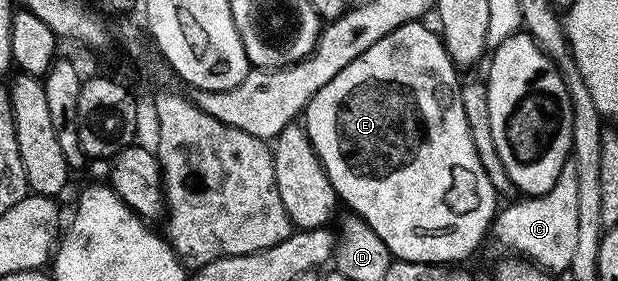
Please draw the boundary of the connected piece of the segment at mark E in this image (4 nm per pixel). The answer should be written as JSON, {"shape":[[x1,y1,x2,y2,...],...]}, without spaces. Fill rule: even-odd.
{"shape":[[415,21,413,23,404,23,400,25,399,28,393,29,392,32,388,33,387,36,380,38,367,52,360,54,356,57,354,61,350,64,345,65,344,69,340,73,336,74,336,77,332,77,332,81,328,81,326,85,312,97,311,101,304,110,304,126,308,137,312,141,314,146,314,151,320,158,322,158,322,164,324,169,328,173,330,178,330,183,334,187,334,191,337,193,339,200,343,204,350,203,349,210,353,214,358,215,364,220,364,222,372,228,376,233,376,237,380,237,380,241,384,241,384,245,388,245,391,256,395,260,401,261,403,263,436,263,439,265,454,265,459,261,458,259,466,259,478,246,482,243,482,238,488,235,491,230,492,224,496,218,496,206,494,207,494,202,496,202,496,196,494,190,492,189,492,181,488,181,488,173,484,173,484,165,480,165,480,157,476,157,476,145,472,145,472,133,468,133,468,121,464,117,464,105,462,104,462,88,460,86,460,78,458,79,459,72,456,70,456,64,450,60,450,55,446,51,446,45,442,42,441,38,437,34,434,35,425,27,425,22]]}

